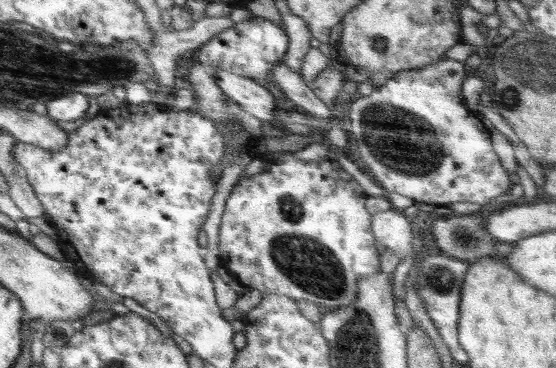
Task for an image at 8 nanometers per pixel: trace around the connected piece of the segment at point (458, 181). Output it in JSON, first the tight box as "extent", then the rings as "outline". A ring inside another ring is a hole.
{"extent":[342,58,511,206],"outline":[[[445,58],[438,62],[434,62],[433,65],[426,66],[421,70],[404,70],[393,79],[390,79],[384,83],[380,88],[373,91],[368,97],[355,96],[351,103],[343,110],[342,114],[348,120],[347,127],[351,136],[356,139],[358,143],[358,153],[363,162],[363,166],[369,169],[369,173],[376,179],[379,187],[383,187],[386,191],[394,191],[394,193],[411,198],[414,202],[433,204],[435,206],[447,206],[449,204],[457,204],[458,202],[470,202],[480,205],[492,201],[506,193],[511,187],[511,181],[508,181],[509,174],[504,169],[504,166],[500,163],[498,155],[496,155],[493,148],[491,135],[489,129],[486,129],[483,121],[480,121],[478,117],[474,117],[468,108],[462,101],[463,95],[461,93],[462,83],[466,79],[469,69],[466,65],[460,61],[453,61],[452,59]]]}

